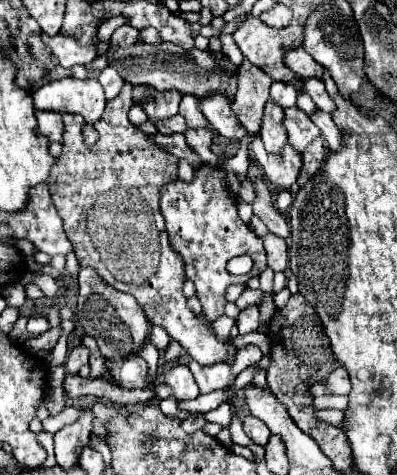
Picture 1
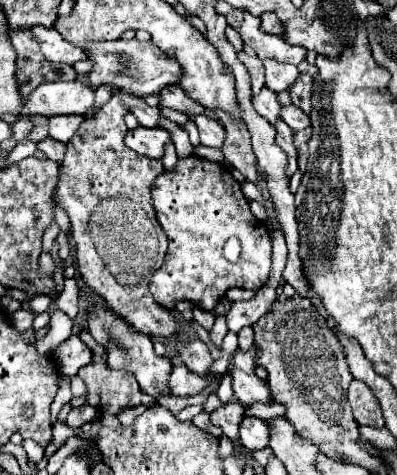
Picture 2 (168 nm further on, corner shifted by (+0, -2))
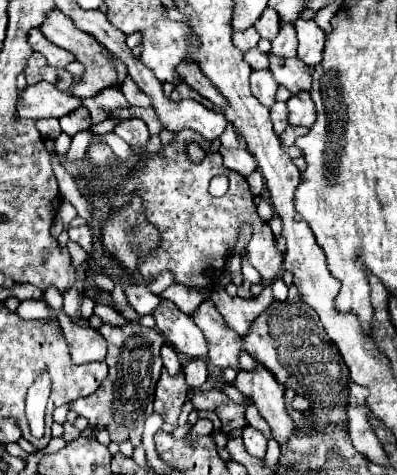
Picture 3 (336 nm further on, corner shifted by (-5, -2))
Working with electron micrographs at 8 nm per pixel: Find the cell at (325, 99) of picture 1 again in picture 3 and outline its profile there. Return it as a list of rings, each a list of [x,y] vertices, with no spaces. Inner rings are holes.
[[[303,18],[295,22],[295,28],[297,28],[297,38],[299,38],[297,56],[309,66],[315,66],[323,58],[325,32],[313,20],[303,20]]]

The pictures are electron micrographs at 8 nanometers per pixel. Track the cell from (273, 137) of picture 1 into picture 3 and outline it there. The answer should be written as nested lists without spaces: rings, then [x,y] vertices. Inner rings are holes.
[[[253,70],[251,72],[251,92],[263,102],[267,108],[275,104],[275,92],[277,92],[277,82],[273,80],[269,70]]]

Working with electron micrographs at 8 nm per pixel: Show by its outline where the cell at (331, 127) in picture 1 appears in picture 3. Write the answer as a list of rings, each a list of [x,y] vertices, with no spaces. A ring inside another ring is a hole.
[[[267,52],[267,56],[269,56],[269,70],[277,84],[285,86],[293,94],[311,88],[311,74],[313,74],[311,66],[299,62],[299,58],[271,58],[271,52]]]

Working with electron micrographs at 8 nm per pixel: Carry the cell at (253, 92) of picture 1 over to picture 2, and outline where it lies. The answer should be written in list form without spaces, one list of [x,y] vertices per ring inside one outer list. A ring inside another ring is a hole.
[[[244,50],[238,52],[240,62],[246,66],[250,78],[252,78],[252,92],[258,94],[264,88],[264,70],[262,70],[262,60],[258,56],[248,56]]]

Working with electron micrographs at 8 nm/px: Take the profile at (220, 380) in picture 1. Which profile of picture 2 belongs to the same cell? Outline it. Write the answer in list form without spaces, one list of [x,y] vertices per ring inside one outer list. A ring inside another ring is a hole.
[[[190,340],[186,346],[180,346],[178,348],[184,364],[194,372],[194,374],[200,374],[200,376],[206,376],[214,364],[212,356],[210,356],[210,350],[208,346],[202,342],[202,340]]]

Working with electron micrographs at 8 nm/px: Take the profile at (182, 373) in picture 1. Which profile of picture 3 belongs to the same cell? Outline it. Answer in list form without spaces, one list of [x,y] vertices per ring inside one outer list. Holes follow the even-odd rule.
[[[193,358],[187,366],[185,366],[185,380],[187,380],[187,386],[191,388],[199,388],[207,376],[209,376],[209,366],[203,358]]]

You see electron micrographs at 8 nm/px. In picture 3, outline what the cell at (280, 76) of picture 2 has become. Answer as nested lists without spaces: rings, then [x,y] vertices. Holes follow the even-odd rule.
[[[281,26],[279,34],[273,40],[271,52],[279,58],[293,58],[297,56],[297,36],[295,36],[295,26]]]

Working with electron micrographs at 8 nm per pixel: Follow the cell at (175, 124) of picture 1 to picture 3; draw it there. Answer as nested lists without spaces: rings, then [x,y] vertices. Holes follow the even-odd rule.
[[[101,90],[95,98],[83,98],[83,104],[89,108],[93,122],[103,122],[107,114],[111,114],[115,108],[125,108],[129,102],[121,94],[121,90]]]

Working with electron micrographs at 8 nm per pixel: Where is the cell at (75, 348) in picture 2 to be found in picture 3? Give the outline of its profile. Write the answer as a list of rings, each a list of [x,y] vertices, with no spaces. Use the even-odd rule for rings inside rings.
[[[65,312],[57,314],[57,322],[59,322],[61,330],[65,332],[65,340],[69,344],[73,364],[105,360],[107,342],[97,330],[71,322],[71,318]]]

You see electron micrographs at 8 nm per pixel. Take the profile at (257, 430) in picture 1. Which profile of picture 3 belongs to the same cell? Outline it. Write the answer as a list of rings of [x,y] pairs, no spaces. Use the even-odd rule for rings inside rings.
[[[247,426],[247,428],[243,428],[241,438],[243,438],[243,444],[245,444],[245,448],[247,448],[247,452],[249,452],[251,456],[255,456],[255,458],[265,458],[267,438],[265,438],[259,430]]]

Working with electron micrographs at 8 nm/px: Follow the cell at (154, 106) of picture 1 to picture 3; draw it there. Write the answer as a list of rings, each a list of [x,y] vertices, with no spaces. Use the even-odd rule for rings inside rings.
[[[177,84],[175,88],[173,88],[173,92],[171,92],[171,98],[173,100],[183,100],[183,98],[193,98],[193,100],[197,100],[197,102],[201,102],[203,106],[207,106],[207,108],[215,108],[215,104],[213,102],[209,102],[207,98],[203,98],[201,94],[197,94],[193,88],[189,88],[187,84]]]

